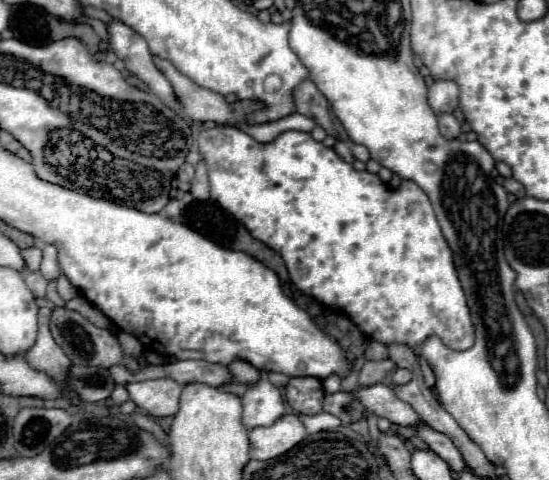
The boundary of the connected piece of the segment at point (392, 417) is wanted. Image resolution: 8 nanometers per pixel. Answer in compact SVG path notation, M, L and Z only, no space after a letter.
M374 384L374 386L358 386L350 392L358 402L368 410L374 412L376 416L384 416L394 424L400 426L412 426L420 422L420 416L402 400L394 396L394 392L384 386L384 384Z

